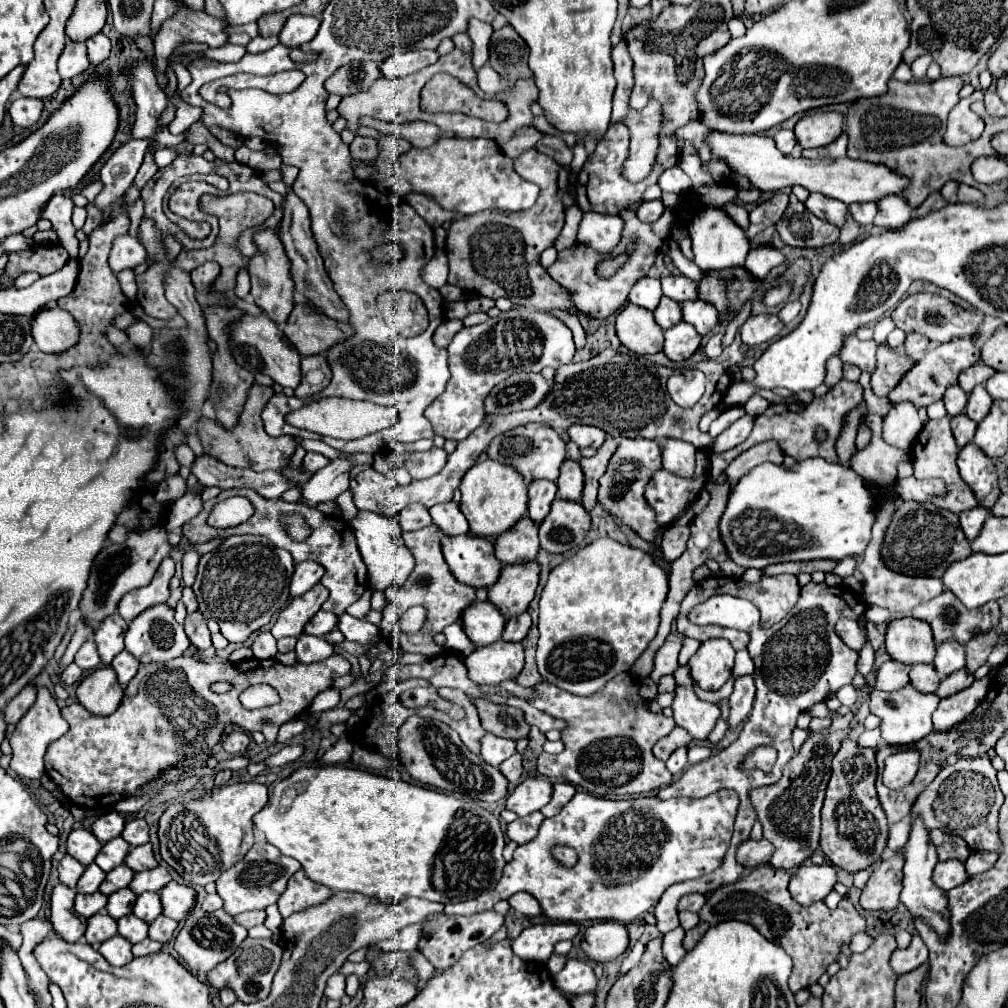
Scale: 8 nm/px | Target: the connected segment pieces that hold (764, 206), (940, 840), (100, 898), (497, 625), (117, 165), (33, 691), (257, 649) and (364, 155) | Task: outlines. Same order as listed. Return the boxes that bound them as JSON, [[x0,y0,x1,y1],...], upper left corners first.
[[746,192,788,238],[932,830,970,860],[76,892,108,918],[462,602,504,646],[94,138,148,210],[4,684,38,724],[250,632,278,660],[350,136,378,160]]

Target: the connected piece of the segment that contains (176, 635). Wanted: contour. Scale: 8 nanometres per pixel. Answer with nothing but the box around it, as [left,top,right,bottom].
[126,604,190,664]

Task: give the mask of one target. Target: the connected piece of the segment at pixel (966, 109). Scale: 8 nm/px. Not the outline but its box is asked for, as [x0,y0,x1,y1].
[942,90,985,146]

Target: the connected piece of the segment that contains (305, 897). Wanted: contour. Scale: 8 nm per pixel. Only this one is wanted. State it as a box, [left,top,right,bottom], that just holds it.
[278,870,332,918]

